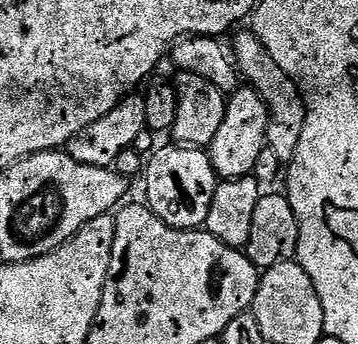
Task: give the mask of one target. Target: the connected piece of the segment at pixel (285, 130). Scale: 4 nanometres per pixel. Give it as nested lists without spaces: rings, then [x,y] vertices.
[[[240,30],[239,36],[235,39],[235,51],[233,47],[233,59],[237,64],[237,70],[244,80],[254,91],[265,101],[271,113],[269,129],[267,130],[267,145],[277,153],[280,159],[290,161],[298,151],[299,142],[305,129],[307,106],[303,100],[303,94],[299,91],[299,86],[269,57],[269,49],[261,45],[261,41],[255,35],[254,30]]]

